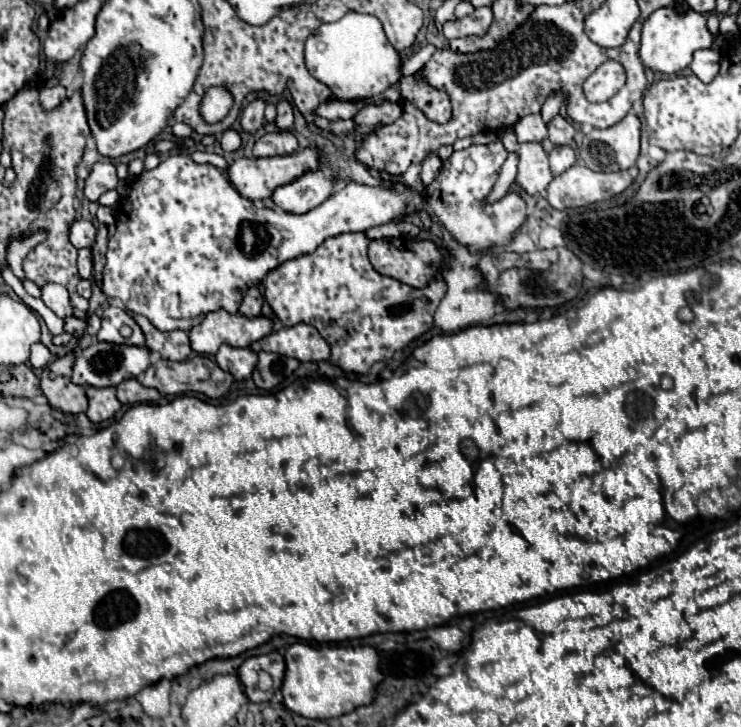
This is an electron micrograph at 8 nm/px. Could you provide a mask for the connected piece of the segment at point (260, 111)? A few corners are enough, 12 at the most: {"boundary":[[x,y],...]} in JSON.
{"boundary":[[256,97],[240,117],[242,129],[256,133],[264,125],[266,101]]}

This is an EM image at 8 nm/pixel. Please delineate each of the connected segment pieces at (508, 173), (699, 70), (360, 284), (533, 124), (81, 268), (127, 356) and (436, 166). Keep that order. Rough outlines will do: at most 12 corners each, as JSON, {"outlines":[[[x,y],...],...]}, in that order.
{"outlines":[[[509,153],[500,169],[488,203],[500,200],[516,177],[518,156]],[[714,49],[694,53],[690,69],[702,83],[710,83],[720,69]],[[364,233],[270,271],[282,325],[366,373],[432,327],[446,293],[382,277]],[[540,115],[516,123],[518,141],[542,143],[546,125]],[[78,251],[78,273],[92,277],[92,251]],[[96,343],[76,355],[72,381],[114,387],[150,365],[146,347]],[[430,155],[422,163],[422,187],[438,175],[442,161]]]}

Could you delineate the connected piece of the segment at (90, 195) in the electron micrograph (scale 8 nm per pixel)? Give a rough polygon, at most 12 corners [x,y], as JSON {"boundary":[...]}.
{"boundary":[[96,163],[84,183],[88,201],[118,185],[112,163]]}

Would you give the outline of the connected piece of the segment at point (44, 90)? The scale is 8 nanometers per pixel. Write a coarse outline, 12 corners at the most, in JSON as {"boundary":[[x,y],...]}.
{"boundary":[[62,85],[40,87],[40,103],[46,111],[66,99]]}

